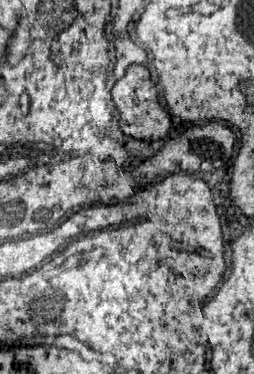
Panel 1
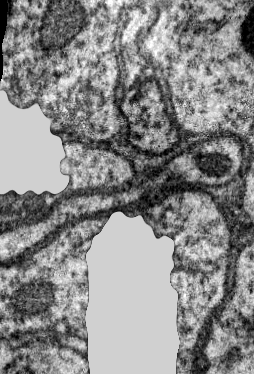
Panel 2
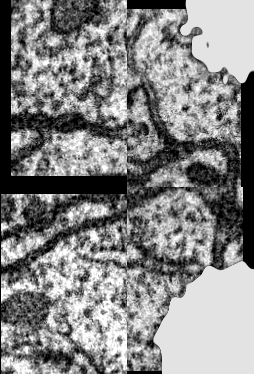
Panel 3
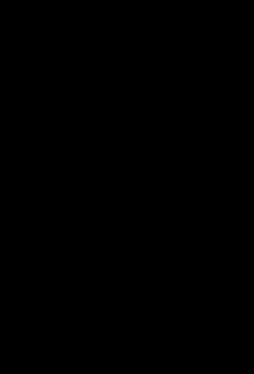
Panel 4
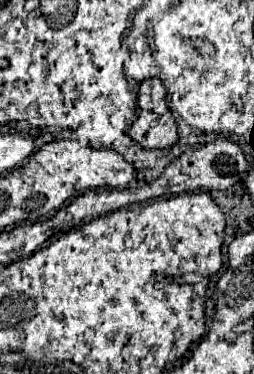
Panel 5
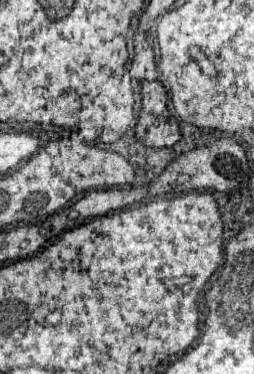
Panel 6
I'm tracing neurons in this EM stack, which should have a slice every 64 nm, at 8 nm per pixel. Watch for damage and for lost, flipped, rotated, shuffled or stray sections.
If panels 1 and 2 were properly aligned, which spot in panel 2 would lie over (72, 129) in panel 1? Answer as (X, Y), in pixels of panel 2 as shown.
(65, 116)

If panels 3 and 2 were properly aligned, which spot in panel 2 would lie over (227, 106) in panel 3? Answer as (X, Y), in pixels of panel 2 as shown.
(241, 97)

